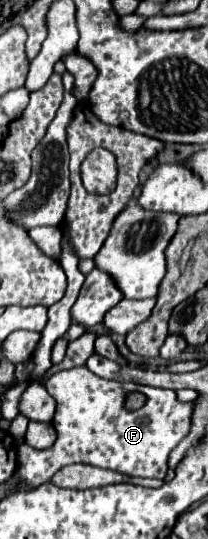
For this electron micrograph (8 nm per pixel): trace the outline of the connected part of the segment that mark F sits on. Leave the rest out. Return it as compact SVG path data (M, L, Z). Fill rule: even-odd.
M72 367L54 373L46 381L46 389L56 399L52 425L58 439L50 449L20 445L16 469L16 475L22 479L20 491L28 491L50 481L58 469L72 463L112 469L132 477L164 479L168 471L168 453L190 429L192 403L180 403L172 389L108 381L90 373L86 367ZM132 391L146 395L146 403L136 411L128 411L124 405Z

